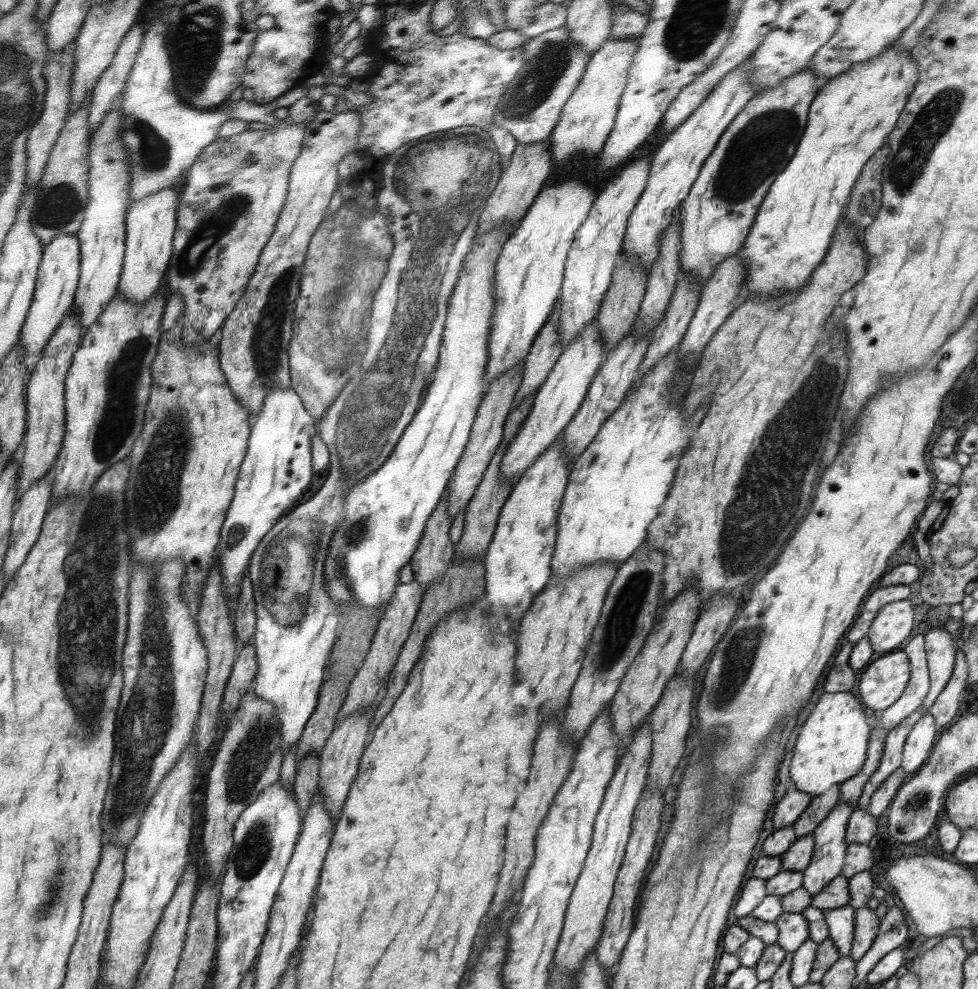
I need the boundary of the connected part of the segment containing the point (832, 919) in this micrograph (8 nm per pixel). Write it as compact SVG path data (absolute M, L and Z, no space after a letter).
M846 905L821 911L824 913L829 939L837 946L841 957L849 956L854 940L855 908Z

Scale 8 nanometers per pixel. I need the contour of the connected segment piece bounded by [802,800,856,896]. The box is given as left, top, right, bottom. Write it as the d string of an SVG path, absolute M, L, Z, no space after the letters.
M838 801L828 817L811 832L816 845L812 862L803 871L802 883L811 896L817 895L841 874L848 845L846 828L855 809L846 801Z

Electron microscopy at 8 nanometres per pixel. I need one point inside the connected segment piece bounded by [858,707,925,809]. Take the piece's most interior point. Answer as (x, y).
(894, 743)

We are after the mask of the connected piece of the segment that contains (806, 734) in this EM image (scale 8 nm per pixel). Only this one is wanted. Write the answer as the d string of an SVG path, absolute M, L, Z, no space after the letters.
M825 692L822 694L820 700L816 702L812 714L808 716L808 720L802 724L802 730L796 738L796 746L794 746L794 754L789 767L792 787L800 792L818 796L824 794L832 785L840 785L852 776L856 776L866 759L871 729L872 727L868 724L868 716L866 716L860 700L857 700L854 694L851 692Z

